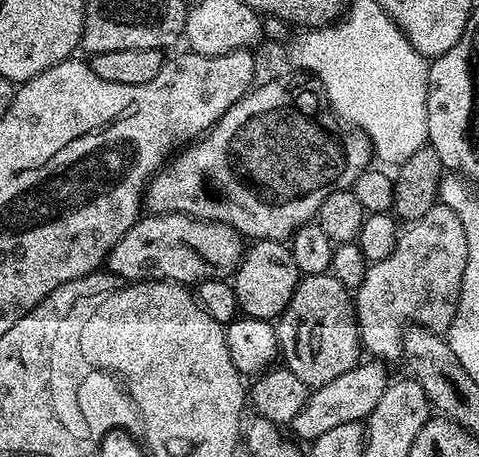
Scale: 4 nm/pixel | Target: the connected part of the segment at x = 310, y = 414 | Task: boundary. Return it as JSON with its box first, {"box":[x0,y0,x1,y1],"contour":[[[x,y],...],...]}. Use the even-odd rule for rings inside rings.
{"box":[289,361,388,440],"contour":[[[360,361],[358,366],[345,372],[345,376],[337,376],[337,380],[316,386],[308,393],[305,408],[301,408],[289,424],[290,433],[296,439],[313,440],[317,436],[325,436],[325,432],[329,432],[329,428],[337,428],[337,424],[363,422],[371,415],[373,408],[377,408],[377,400],[381,400],[388,385],[387,370],[381,363]]]}

